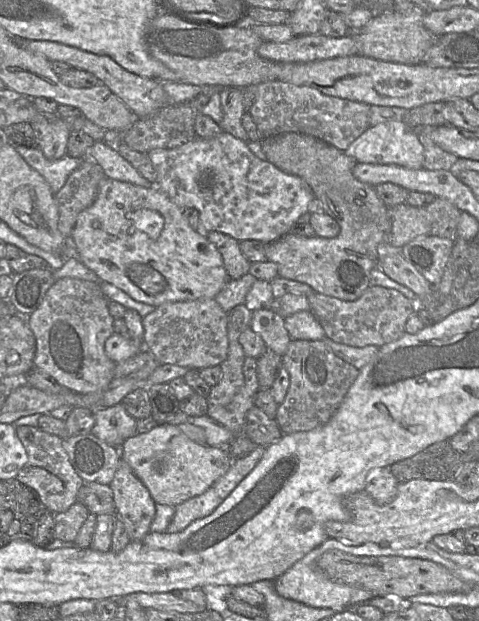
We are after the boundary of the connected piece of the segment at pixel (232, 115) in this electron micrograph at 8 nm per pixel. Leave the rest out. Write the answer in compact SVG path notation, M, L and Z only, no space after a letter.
M225 87L220 94L223 111L220 127L224 132L228 132L248 143L249 137L242 125L242 117L245 113L242 88Z

